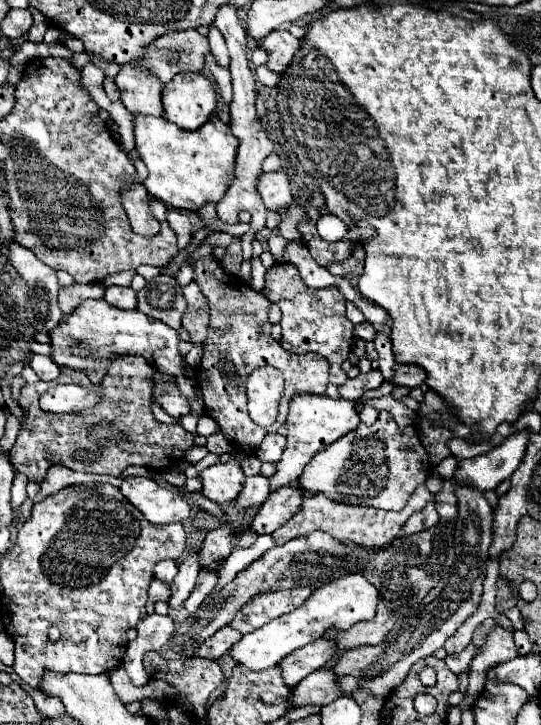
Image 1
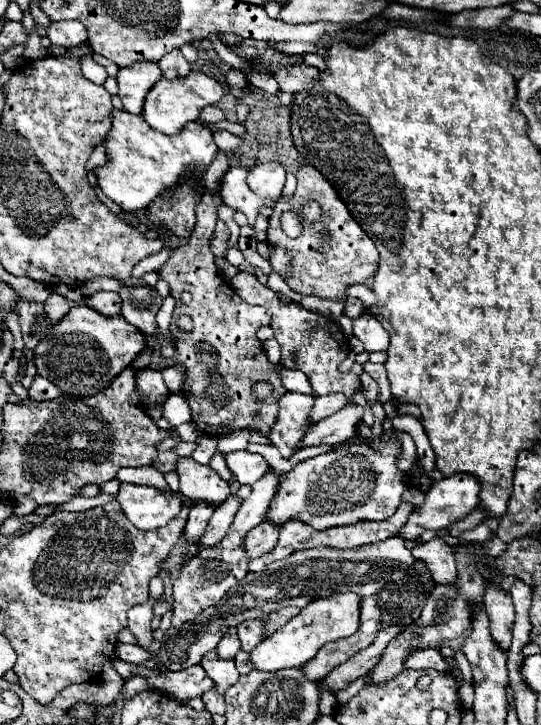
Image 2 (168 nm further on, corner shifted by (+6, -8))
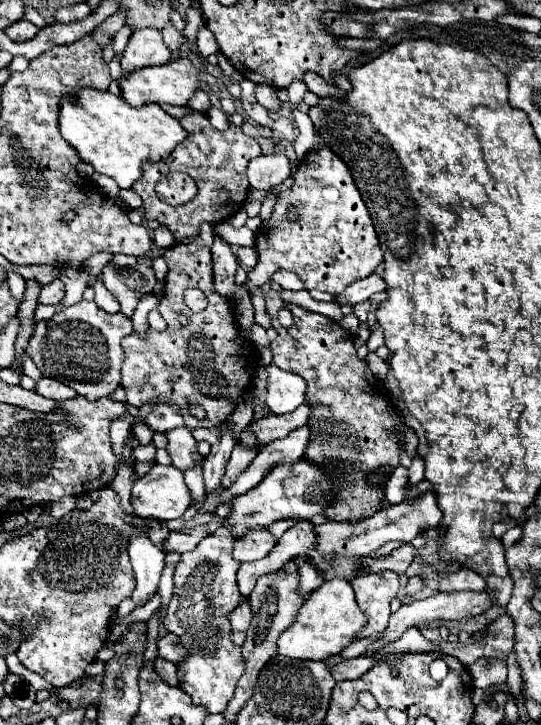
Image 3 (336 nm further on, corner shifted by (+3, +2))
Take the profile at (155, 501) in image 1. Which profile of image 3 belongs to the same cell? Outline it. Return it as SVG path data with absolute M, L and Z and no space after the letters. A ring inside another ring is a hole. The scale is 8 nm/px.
M155 464L131 490L131 506L137 516L159 522L181 518L189 504L191 496L183 482L183 472L175 466Z

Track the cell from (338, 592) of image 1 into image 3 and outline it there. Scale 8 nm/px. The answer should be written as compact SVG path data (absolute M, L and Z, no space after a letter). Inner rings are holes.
M343 578L329 580L305 598L295 622L277 640L277 654L299 660L327 660L331 654L339 654L343 648L347 648L363 624L365 614L355 602L351 584Z

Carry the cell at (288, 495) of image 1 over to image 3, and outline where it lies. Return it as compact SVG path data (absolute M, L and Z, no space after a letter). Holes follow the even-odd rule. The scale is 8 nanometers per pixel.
M267 528L249 530L245 536L235 540L233 556L239 562L253 562L253 560L259 560L265 554L269 554L273 550L275 542L277 542L275 536Z

